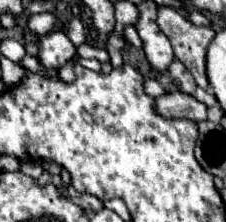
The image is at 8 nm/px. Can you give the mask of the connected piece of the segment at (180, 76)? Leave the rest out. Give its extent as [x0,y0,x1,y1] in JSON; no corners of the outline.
[169,60,197,96]

